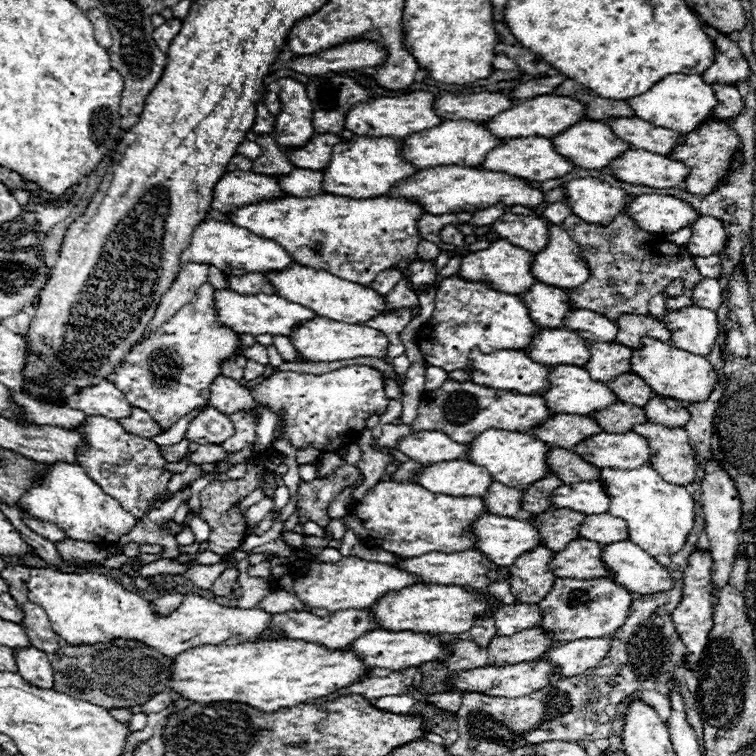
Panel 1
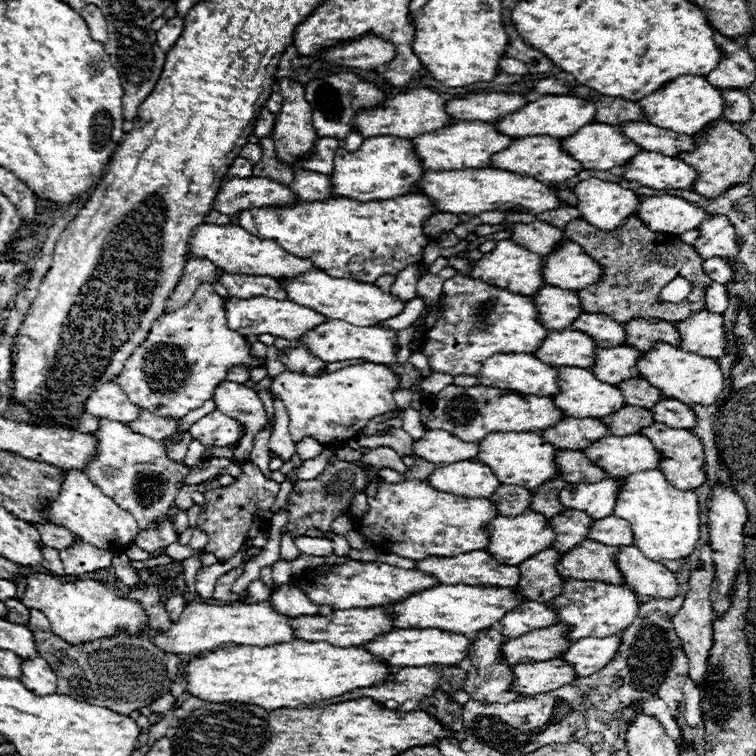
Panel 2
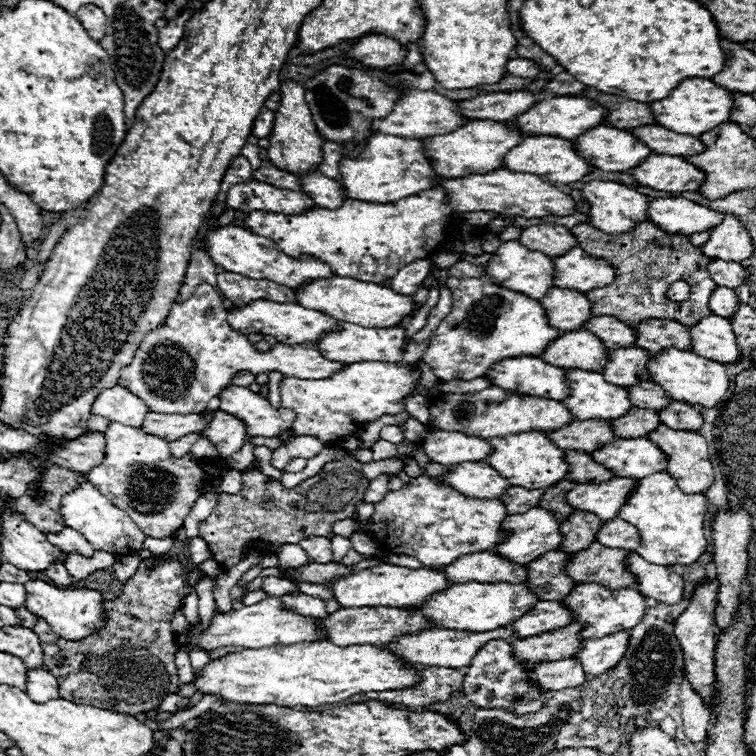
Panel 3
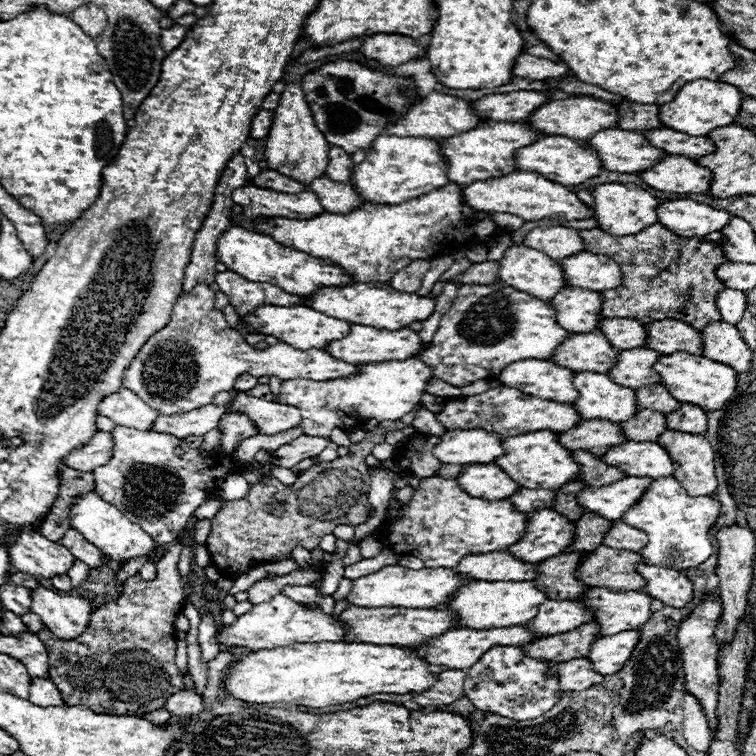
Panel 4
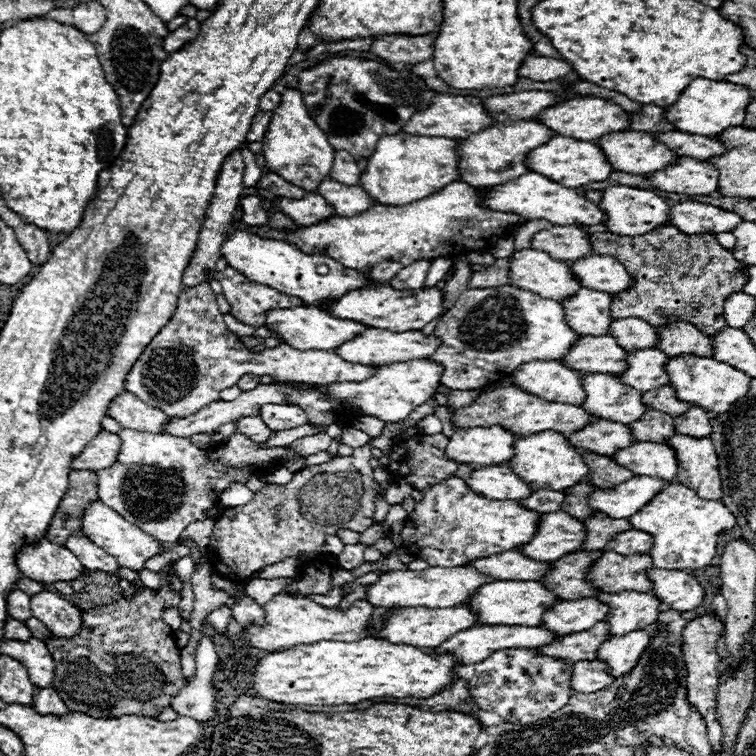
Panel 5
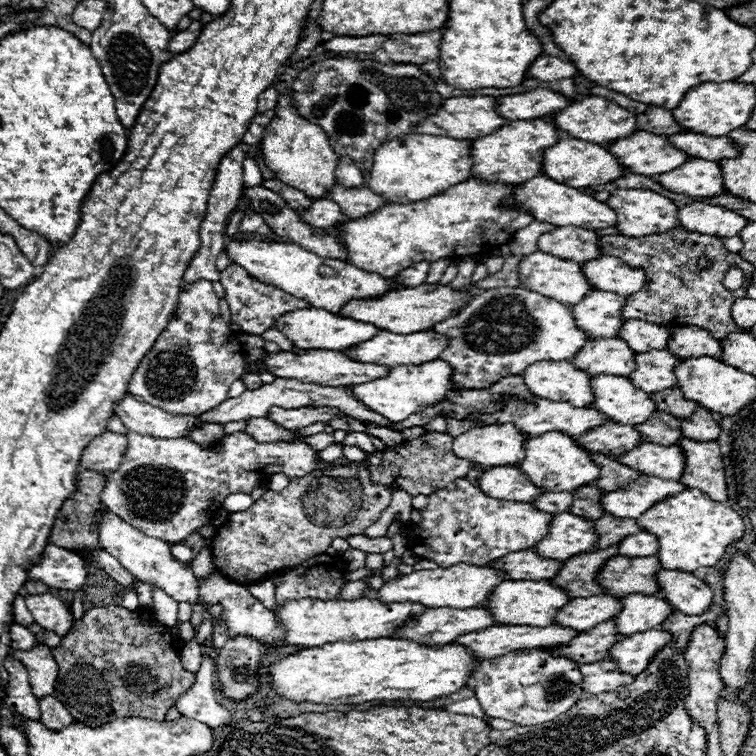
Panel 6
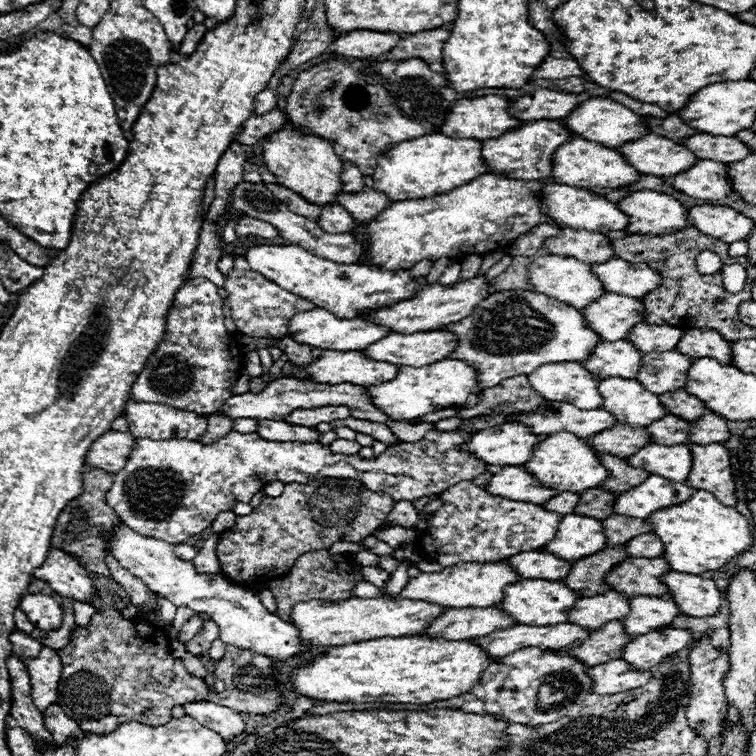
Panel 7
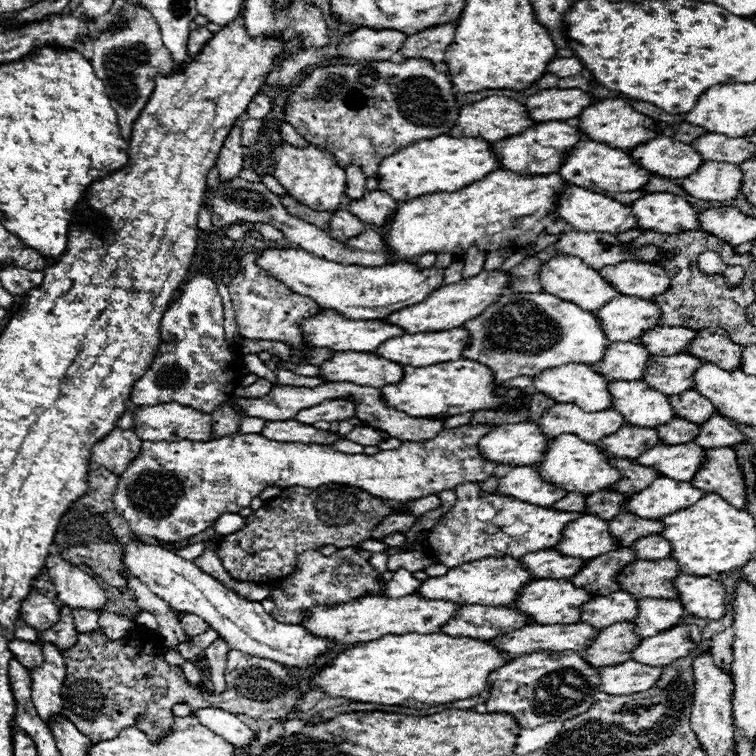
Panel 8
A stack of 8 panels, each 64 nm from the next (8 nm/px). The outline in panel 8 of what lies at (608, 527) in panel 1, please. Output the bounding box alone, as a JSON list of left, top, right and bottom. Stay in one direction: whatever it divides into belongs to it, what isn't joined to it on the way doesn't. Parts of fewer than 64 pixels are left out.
[630,536,670,560]

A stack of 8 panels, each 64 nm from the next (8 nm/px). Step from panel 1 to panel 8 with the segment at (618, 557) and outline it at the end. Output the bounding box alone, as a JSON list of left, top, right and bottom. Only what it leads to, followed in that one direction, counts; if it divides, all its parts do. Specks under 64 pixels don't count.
[672,574,726,620]

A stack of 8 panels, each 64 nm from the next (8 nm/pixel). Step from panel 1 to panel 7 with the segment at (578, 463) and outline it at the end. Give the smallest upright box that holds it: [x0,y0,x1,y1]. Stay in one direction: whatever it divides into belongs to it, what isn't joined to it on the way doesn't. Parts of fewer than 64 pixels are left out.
[598,454,650,494]

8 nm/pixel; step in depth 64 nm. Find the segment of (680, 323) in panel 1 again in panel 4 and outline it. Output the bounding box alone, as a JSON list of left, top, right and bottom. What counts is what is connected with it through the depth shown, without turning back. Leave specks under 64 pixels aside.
[700,322,752,372]

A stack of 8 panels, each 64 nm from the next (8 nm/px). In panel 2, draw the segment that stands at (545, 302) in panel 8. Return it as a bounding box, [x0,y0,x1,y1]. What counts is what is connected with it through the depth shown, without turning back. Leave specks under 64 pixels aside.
[422,276,548,376]

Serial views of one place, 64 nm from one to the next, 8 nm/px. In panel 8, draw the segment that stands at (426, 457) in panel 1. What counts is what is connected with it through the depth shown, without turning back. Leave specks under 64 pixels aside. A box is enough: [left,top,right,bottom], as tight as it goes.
[478,422,548,466]

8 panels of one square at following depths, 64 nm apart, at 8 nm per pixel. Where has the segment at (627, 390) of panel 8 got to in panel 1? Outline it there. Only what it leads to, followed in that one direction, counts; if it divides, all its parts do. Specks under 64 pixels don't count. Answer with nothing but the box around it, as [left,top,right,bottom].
[540,366,618,416]

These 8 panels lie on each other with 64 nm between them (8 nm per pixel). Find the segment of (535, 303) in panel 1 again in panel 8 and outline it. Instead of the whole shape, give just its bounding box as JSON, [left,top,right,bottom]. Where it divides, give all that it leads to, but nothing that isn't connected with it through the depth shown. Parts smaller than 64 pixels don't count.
[592,296,660,342]

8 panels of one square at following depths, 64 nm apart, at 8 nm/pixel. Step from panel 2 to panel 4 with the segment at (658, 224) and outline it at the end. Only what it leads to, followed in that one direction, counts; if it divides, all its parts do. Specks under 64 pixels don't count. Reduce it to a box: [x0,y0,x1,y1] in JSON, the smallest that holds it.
[656,200,730,236]

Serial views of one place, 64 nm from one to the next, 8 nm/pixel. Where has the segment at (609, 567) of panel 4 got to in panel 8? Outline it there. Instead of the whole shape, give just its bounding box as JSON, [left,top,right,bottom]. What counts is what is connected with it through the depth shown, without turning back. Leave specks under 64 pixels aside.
[618,560,680,598]

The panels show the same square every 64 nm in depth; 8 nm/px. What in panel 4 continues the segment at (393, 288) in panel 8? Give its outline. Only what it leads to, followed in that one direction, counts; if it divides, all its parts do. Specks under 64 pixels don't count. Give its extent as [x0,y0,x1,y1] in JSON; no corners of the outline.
[216,226,354,296]

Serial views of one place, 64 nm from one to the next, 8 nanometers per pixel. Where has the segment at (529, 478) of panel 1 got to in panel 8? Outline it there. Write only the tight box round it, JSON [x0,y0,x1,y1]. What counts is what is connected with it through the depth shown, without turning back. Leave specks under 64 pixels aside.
[534,434,620,494]

